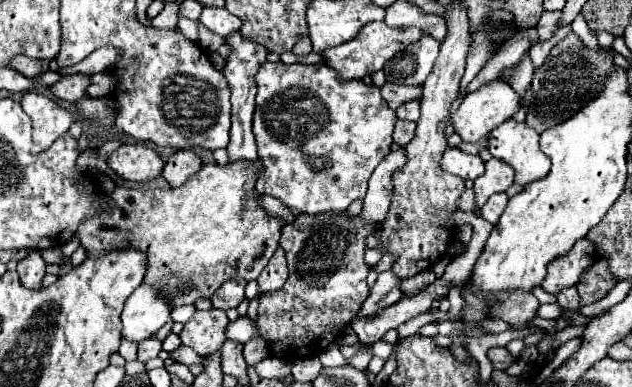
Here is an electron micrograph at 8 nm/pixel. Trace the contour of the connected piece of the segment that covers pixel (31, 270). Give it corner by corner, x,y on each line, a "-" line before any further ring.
30,252
28,258
20,260
16,270
18,270
22,286
32,288
32,290
40,288
42,286
42,278
44,278
44,268
46,268
46,262
40,256
40,252

